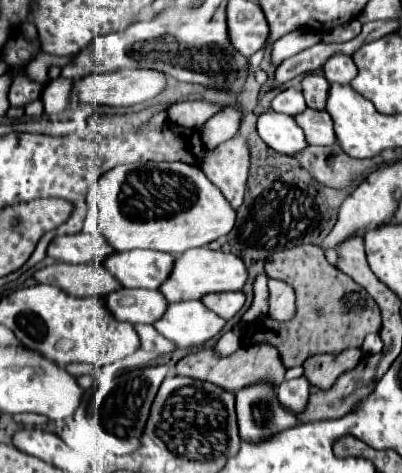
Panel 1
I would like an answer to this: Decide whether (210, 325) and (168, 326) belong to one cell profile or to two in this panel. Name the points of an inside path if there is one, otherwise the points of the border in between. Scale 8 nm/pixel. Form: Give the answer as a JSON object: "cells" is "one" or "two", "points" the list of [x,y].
{"cells":"one","points":[[189,325]]}

